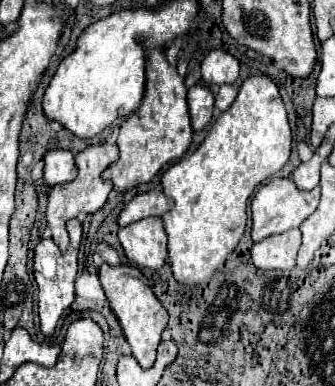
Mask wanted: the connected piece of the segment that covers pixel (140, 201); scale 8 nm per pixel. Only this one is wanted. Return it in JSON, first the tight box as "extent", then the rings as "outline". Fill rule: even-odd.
{"extent":[119,189,173,225],"outline":[[[153,189],[147,193],[137,195],[133,201],[129,201],[123,211],[119,213],[119,225],[129,225],[145,217],[161,217],[163,213],[173,209],[173,199],[169,199],[163,191]]]}

